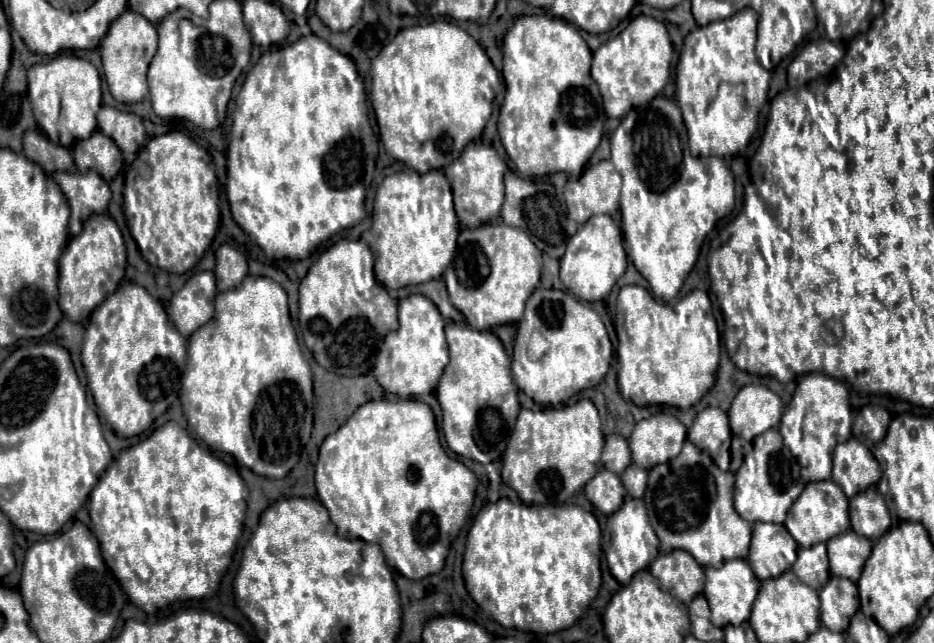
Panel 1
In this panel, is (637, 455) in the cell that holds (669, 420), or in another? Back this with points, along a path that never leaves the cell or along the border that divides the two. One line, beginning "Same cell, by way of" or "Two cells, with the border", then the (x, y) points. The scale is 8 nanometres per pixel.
Same cell, by way of (654, 422), (641, 445)

